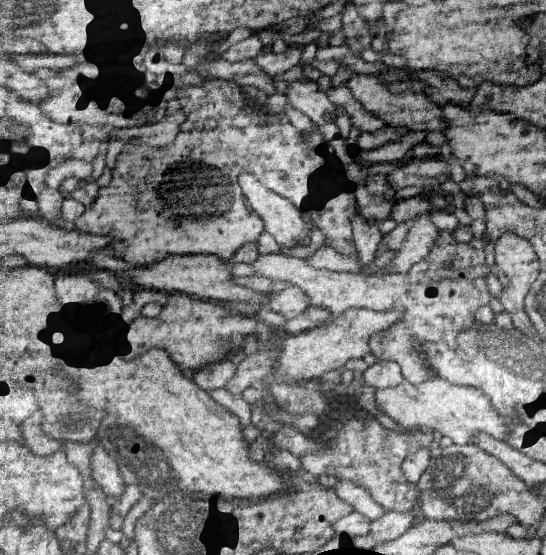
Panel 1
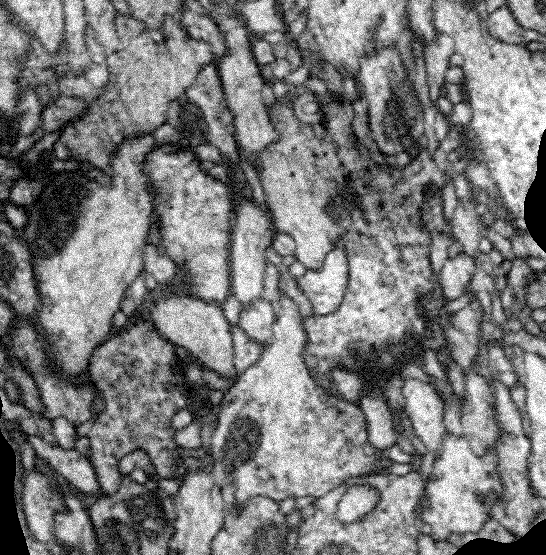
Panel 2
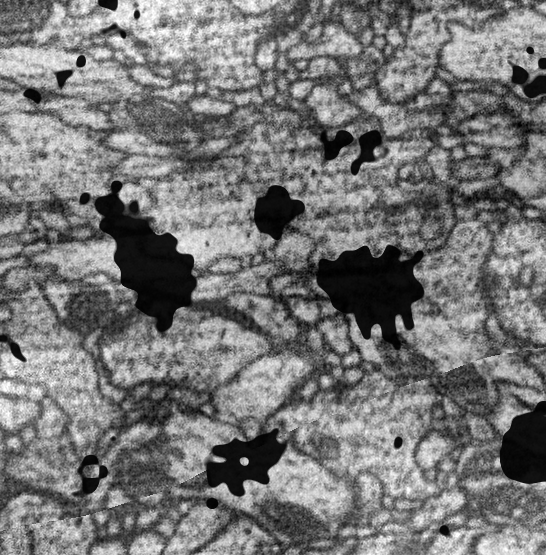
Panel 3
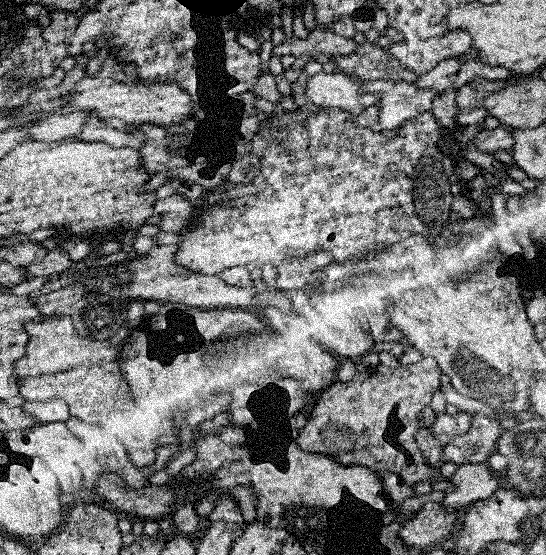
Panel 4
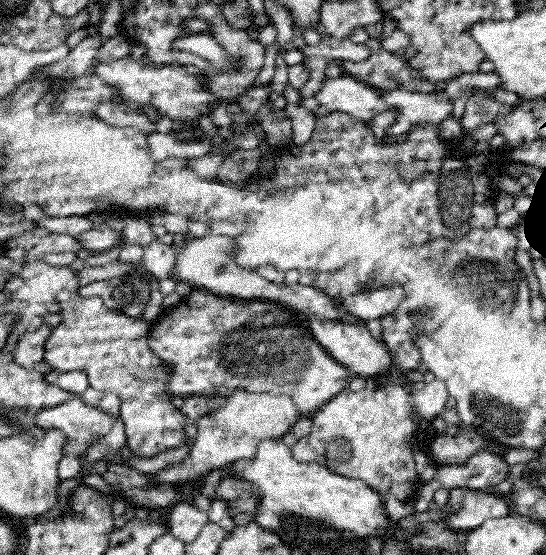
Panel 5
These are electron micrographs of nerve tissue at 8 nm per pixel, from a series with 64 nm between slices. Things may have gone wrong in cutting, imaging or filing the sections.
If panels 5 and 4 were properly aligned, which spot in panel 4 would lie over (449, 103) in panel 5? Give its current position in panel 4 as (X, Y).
(447, 87)

